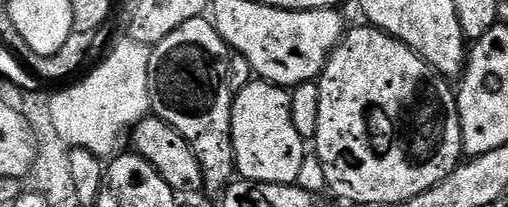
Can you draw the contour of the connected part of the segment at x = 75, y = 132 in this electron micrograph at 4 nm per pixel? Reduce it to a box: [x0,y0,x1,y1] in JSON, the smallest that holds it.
[49,38,151,158]

